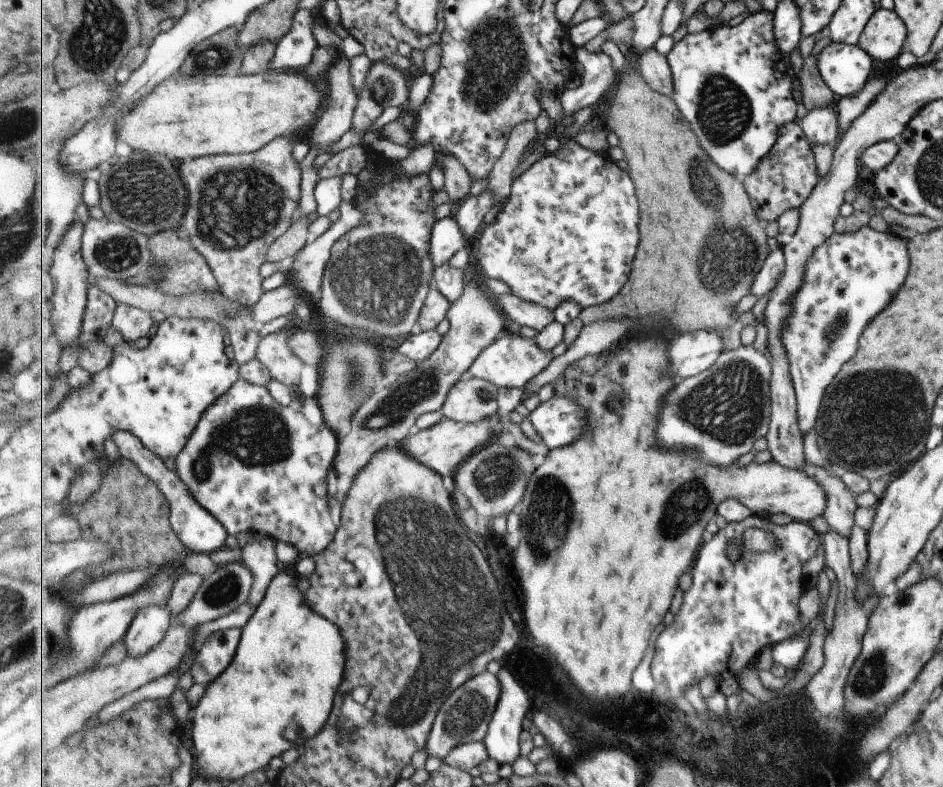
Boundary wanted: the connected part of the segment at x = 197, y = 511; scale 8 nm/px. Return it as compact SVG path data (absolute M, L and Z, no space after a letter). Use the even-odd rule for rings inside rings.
M119 430L115 433L112 441L116 444L121 452L122 457L130 459L139 470L149 479L153 479L158 484L159 489L166 495L171 504L170 522L182 544L189 550L189 553L205 554L210 556L213 552L226 547L227 538L230 536L225 526L209 510L206 510L197 502L197 498L189 492L187 484L177 476L177 473L171 472L163 460L148 450L145 444L133 434L125 430Z

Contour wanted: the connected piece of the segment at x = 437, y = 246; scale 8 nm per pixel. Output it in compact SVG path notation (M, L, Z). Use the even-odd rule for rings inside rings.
M454 217L439 219L437 224L435 224L433 234L431 234L431 260L433 260L436 267L441 267L447 264L462 248L473 248L474 243L475 241L470 241L469 238L467 238L467 234L463 232L463 228L459 226L459 222L457 222Z

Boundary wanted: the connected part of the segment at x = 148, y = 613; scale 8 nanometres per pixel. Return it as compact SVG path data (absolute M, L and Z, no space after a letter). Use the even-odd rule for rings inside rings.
M147 606L139 610L138 617L131 622L130 630L123 641L129 650L128 656L141 658L149 654L163 642L173 622L173 616L167 607Z

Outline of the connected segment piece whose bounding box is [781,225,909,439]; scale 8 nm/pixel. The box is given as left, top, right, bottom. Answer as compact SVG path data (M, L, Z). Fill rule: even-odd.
M868 225L851 234L833 232L805 262L793 314L783 328L790 370L797 396L801 438L813 428L827 384L855 354L857 338L867 322L883 310L903 286L907 276L906 240L889 231L875 232Z

